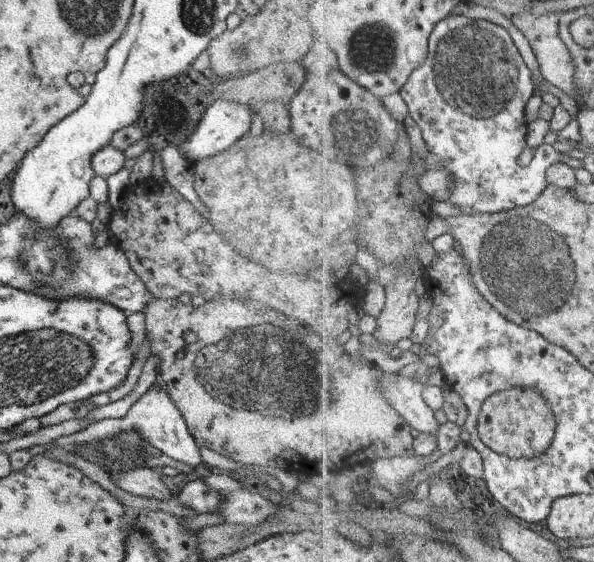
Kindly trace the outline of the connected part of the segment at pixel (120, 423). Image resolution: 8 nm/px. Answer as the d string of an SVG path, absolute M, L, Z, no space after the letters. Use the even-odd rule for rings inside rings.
M164 385L156 388L147 389L131 406L127 409L125 416L116 419L99 419L93 423L87 424L81 430L70 433L69 435L59 436L59 438L51 440L45 444L37 444L28 447L27 453L31 457L41 454L51 447L61 447L63 449L70 448L71 446L89 444L101 439L109 439L119 433L128 433L133 431L141 438L141 440L149 443L154 449L160 450L169 458L182 462L192 470L200 463L198 447L191 439L191 436L185 429L183 418L174 402L169 398L168 392Z

